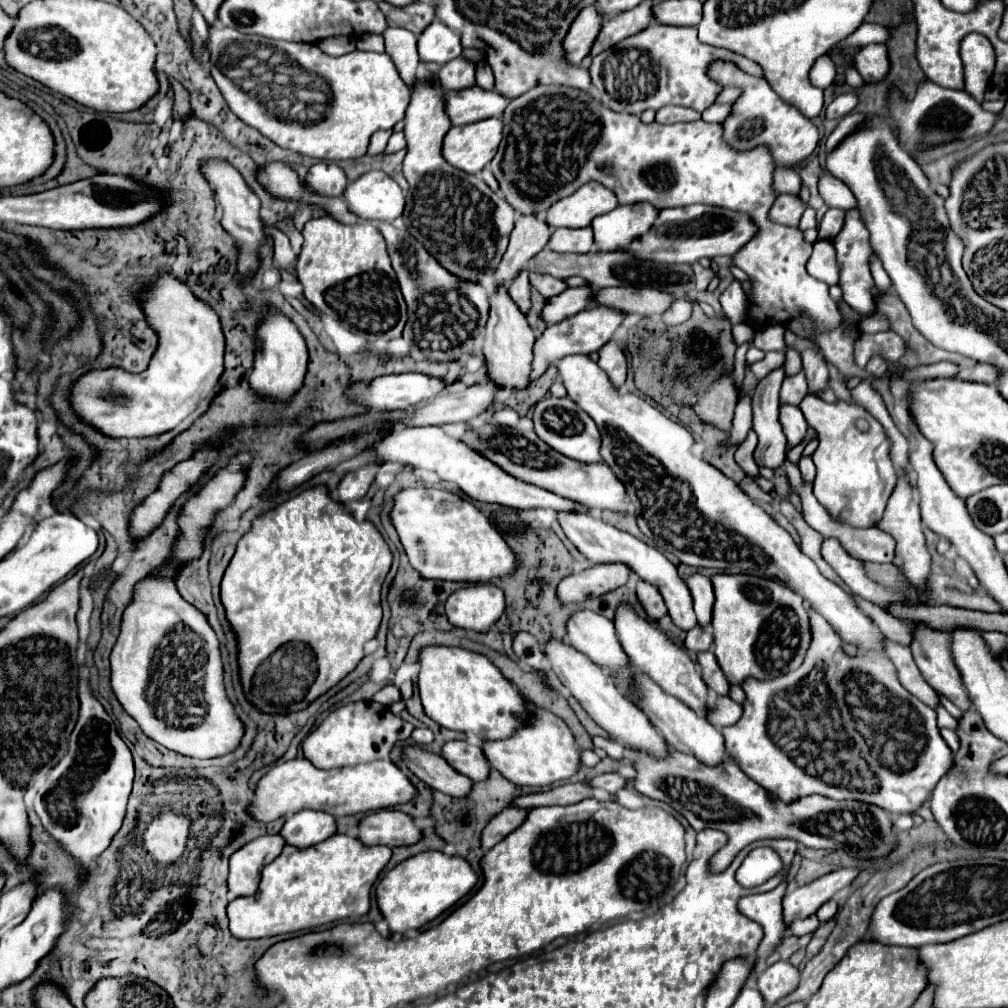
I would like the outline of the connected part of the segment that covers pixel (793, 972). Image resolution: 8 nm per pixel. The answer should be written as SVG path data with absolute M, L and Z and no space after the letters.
M786 960L768 966L756 978L756 986L768 1004L784 998L798 986L798 968Z

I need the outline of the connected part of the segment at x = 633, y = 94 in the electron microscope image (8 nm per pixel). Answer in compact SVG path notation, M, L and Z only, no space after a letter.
M652 22L642 32L618 42L614 48L604 50L596 58L592 58L588 72L600 102L604 102L614 112L642 114L648 108L660 110L668 104L704 112L704 108L714 104L718 94L716 84L706 84L706 66L716 58L732 60L744 72L762 76L762 68L746 56L700 42L694 26L680 28L660 22Z

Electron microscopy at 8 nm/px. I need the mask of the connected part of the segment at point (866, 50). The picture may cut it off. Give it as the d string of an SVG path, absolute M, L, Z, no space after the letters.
M884 44L862 46L854 54L854 66L866 82L876 82L888 72L888 54Z

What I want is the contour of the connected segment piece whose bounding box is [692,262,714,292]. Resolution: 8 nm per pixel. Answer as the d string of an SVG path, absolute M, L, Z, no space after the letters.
M696 262L696 264L692 264L692 272L694 272L694 278L696 278L696 290L698 290L698 292L706 290L708 282L714 278L714 272L712 272L712 270L702 268L698 262Z

